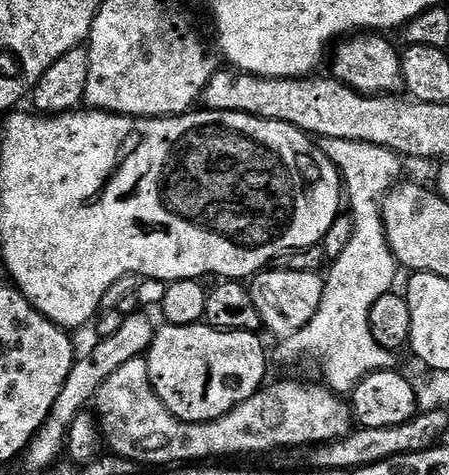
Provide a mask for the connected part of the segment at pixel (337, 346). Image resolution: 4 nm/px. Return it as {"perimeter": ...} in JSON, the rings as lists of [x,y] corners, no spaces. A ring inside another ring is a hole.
{"perimeter":[[[324,137],[318,147],[339,168],[346,200],[347,197],[351,200],[349,216],[353,219],[353,239],[349,239],[345,251],[330,262],[331,270],[330,265],[326,270],[317,315],[313,315],[301,331],[278,342],[279,357],[287,365],[316,361],[327,388],[340,395],[349,395],[361,379],[382,369],[395,369],[397,365],[396,354],[373,339],[373,331],[369,331],[369,311],[381,295],[396,288],[395,276],[401,273],[385,235],[381,202],[402,178],[399,176],[403,173],[404,162],[392,149],[353,139]]]}

